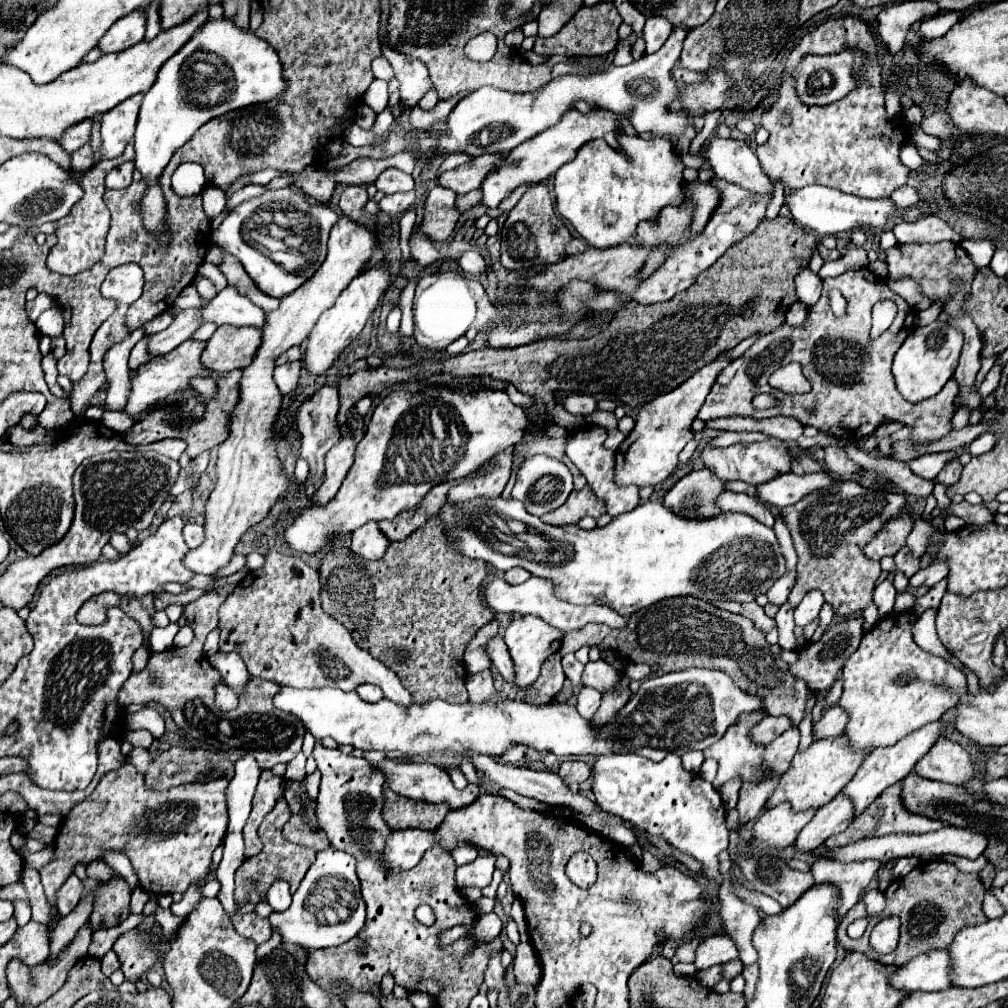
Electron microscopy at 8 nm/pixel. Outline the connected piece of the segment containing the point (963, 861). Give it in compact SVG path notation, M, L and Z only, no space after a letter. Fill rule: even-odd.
M952 855L952 861L954 861L954 865L960 867L960 871L964 871L964 873L980 873L980 871L988 865L988 859L986 859L984 855L980 855L980 857L974 859L974 861L970 861L970 859L966 859L966 857L954 857L954 855Z

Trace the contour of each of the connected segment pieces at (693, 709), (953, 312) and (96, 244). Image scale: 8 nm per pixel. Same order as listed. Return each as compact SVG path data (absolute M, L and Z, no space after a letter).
M686 669L642 681L634 699L630 699L618 719L602 731L594 731L590 721L582 719L568 703L536 707L518 701L496 703L490 699L478 705L454 705L438 699L426 703L426 707L414 705L404 709L388 699L366 703L354 691L344 693L334 687L294 689L280 685L280 691L274 695L274 707L302 721L318 741L332 737L340 745L348 743L364 751L422 755L448 749L462 755L466 749L472 749L482 755L502 755L510 743L522 743L532 745L538 751L552 751L560 757L636 753L652 761L664 759L668 753L682 755L690 749L704 751L724 735L740 713L762 711L758 697L740 691L726 673L712 669Z
M940 241L940 243L932 243L932 245L920 245L920 243L912 243L912 245L896 245L892 249L886 251L886 263L888 263L888 279L892 281L900 281L904 277L910 277L912 281L916 281L922 289L922 293L936 301L942 299L944 301L944 313L948 313L948 325L954 325L956 329L962 331L964 335L964 347L960 353L960 365L954 373L954 379L960 385L960 395L962 395L962 405L970 407L970 409L978 409L978 405L982 403L980 393L972 391L972 383L974 377L980 369L980 349L982 349L982 341L980 341L980 333L972 321L972 317L962 309L966 297L970 295L970 287L972 287L972 279L976 275L976 265L972 263L970 255L954 241Z
M128 147L126 153L120 155L120 157L116 157L116 159L100 161L100 163L96 163L94 167L90 167L86 171L74 171L72 181L82 187L84 195L72 207L72 211L66 217L62 217L62 219L56 221L56 237L58 237L58 243L50 249L47 257L47 266L52 271L66 273L66 275L74 275L74 273L80 273L84 269L90 269L94 263L100 261L100 257L104 255L106 233L108 233L108 227L110 227L110 211L106 209L104 199L102 199L102 195L106 191L104 179L110 173L110 169L114 169L116 165L120 165L120 163L124 163L128 159L134 159L134 149L132 147Z

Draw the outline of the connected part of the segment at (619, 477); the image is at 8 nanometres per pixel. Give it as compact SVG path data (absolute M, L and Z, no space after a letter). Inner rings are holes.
M722 351L712 363L698 369L690 379L680 383L676 389L658 395L656 399L640 407L640 413L636 417L636 427L624 439L624 443L618 447L616 453L614 481L618 485L638 485L638 487L658 485L674 471L674 467L678 465L678 453L684 449L688 441L694 439L690 425L698 415L706 395L710 393L714 379L728 363L730 363L728 351Z

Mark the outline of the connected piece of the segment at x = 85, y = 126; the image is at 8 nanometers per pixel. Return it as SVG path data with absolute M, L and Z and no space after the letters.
M86 119L86 121L76 123L74 127L70 127L70 131L66 131L66 135L62 135L62 139L60 139L62 147L66 147L66 151L70 151L70 153L80 149L86 141L90 141L92 125L94 125L94 121Z

